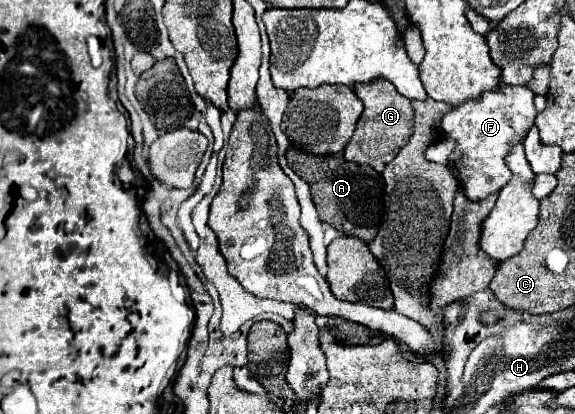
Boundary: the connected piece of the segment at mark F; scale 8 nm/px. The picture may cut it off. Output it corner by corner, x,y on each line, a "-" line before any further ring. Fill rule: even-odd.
498,85
492,91
484,91
480,99
464,101
452,107
442,117
442,131
448,139
454,139
456,147
448,157
448,167
458,179
464,195
470,201
482,201
492,193
498,193
512,177
504,157
516,143
526,139
526,131
534,125
536,117
534,93
528,87

